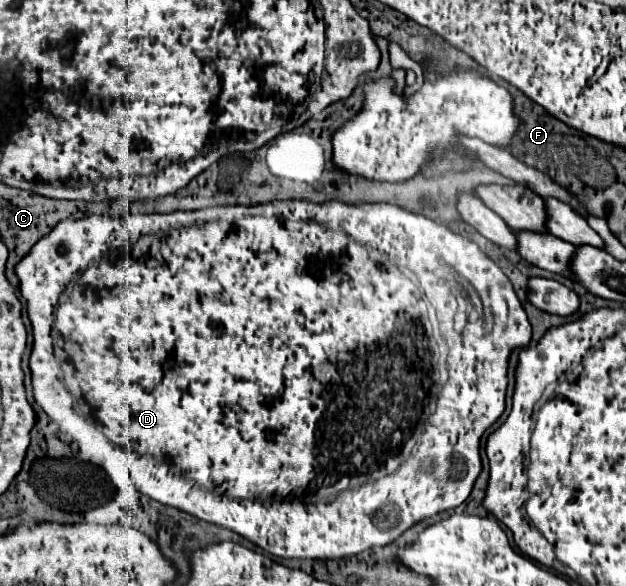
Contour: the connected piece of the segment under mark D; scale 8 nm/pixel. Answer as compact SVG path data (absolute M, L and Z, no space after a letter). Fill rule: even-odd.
M274 200L274 202L268 202L268 212L266 212L266 206L212 206L212 208L206 208L206 210L192 210L192 212L186 212L186 210L176 210L176 212L170 212L170 214L136 214L132 216L128 214L126 218L126 230L124 230L124 218L112 218L112 216L98 216L98 214L92 214L92 216L86 216L86 218L80 218L80 220L74 220L74 218L66 218L62 222L58 222L50 234L42 236L34 246L32 246L32 252L28 252L18 264L16 264L16 276L20 280L20 292L22 296L26 298L26 306L28 306L28 318L32 322L32 332L34 332L34 346L32 346L32 354L30 354L30 370L32 370L32 388L34 388L34 398L36 402L44 408L44 412L58 424L58 374L62 374L62 382L64 386L68 388L68 392L72 392L72 396L82 402L88 412L94 416L94 424L100 428L100 432L114 444L122 446L124 450L132 452L134 454L134 460L132 460L132 468L130 468L130 474L132 474L132 480L136 482L136 488L140 494L144 496L150 496L152 500L158 500L162 504L168 504L168 506L174 506L174 508L180 508L196 518L202 518L206 520L208 516L224 516L224 524L220 524L222 528L228 528L240 536L244 536L246 540L250 540L252 544L260 546L262 550L266 550L268 554L272 556L278 556L278 558L318 558L318 560L328 560L328 558L346 558L346 556L356 556L364 550L370 550L370 548L376 548L376 546L386 546L390 542L394 542L396 538L400 538L408 528L412 528L416 522L424 520L424 518L430 518L442 510L450 510L450 508L456 508L460 506L472 492L472 486L482 470L482 458L480 458L480 438L482 434L486 432L486 428L490 428L498 418L500 414L504 412L504 396L506 396L506 386L508 386L508 356L510 356L510 350L516 348L516 346L526 346L530 342L530 336L532 336L532 330L530 330L530 322L526 318L526 312L520 304L520 300L516 298L514 294L514 288L512 288L512 282L506 278L506 274L494 264L494 260L490 260L472 240L468 240L466 236L460 236L458 232L450 230L448 226L444 226L442 222L436 222L424 214L418 214L418 212L410 212L406 208L400 208L396 204L386 204L386 202L374 202L374 204L348 204L348 202L340 202L340 200L328 200L328 202L322 202L322 204L316 204L316 202L310 202L310 200ZM216 210L230 210L228 218L222 218L222 216L216 216ZM176 216L194 216L196 218L204 218L204 222L188 222L188 224L180 224L176 220ZM444 266L448 266L450 270L454 270L458 276L466 278L474 290L478 292L482 304L484 304L484 312L486 312L486 320L484 322L478 322L476 326L466 326L462 332L454 328L454 314L456 314L456 298L452 294L444 294L444 286L440 286L440 278L446 276L444 274ZM72 280L72 290L68 294L68 298L64 296L58 304L56 304L56 298L60 296L60 292L64 290L64 286ZM126 312L132 312L132 320L128 320ZM126 322L134 322L134 328L124 328ZM50 330L52 330L52 336L54 336L54 352L62 352L64 360L62 362L56 362L54 356L52 356L52 336L50 336ZM428 374L428 396L426 396L426 388L424 388L424 378ZM424 444L424 452L416 452L418 446Z

